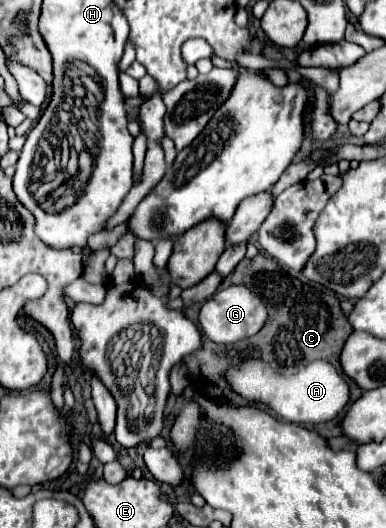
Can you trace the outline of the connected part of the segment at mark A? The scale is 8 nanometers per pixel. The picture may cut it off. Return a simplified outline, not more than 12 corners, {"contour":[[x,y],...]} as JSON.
{"contour":[[250,359],[230,369],[238,395],[302,425],[330,421],[350,401],[328,361],[278,375]]}

